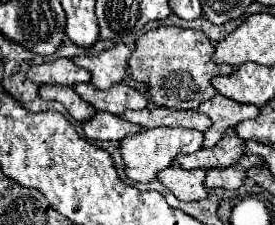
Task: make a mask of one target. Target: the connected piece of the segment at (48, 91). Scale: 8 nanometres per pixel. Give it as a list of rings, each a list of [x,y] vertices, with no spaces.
[[[41,85],[39,87],[39,95],[43,99],[55,99],[59,103],[65,105],[65,109],[69,111],[69,115],[79,121],[79,123],[85,123],[89,121],[93,115],[95,115],[95,109],[83,101],[75,91],[73,87],[63,87],[63,85]]]

